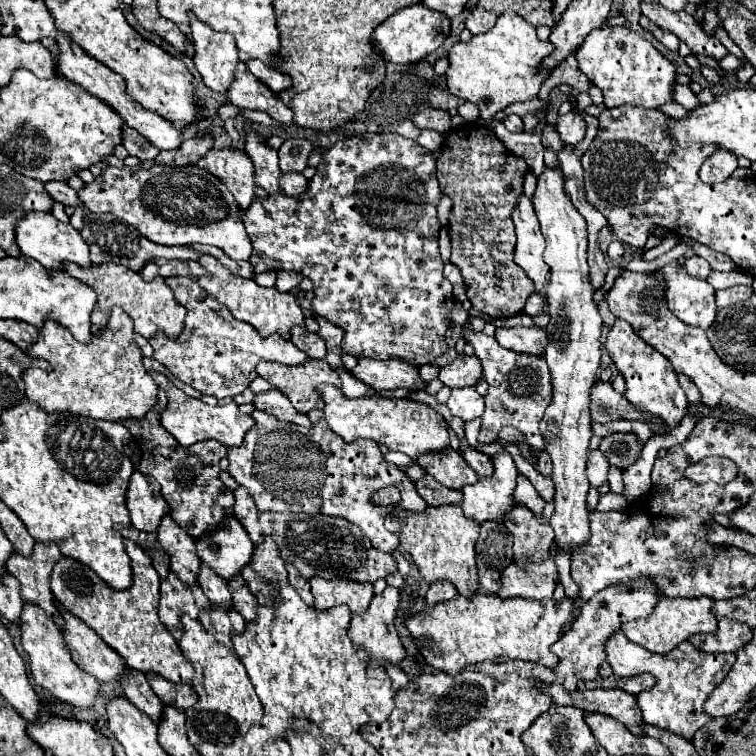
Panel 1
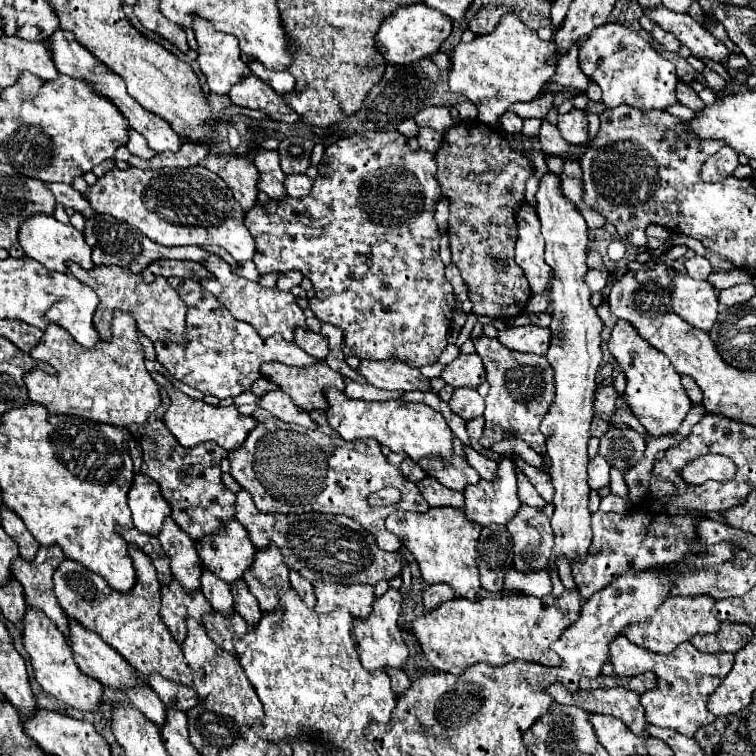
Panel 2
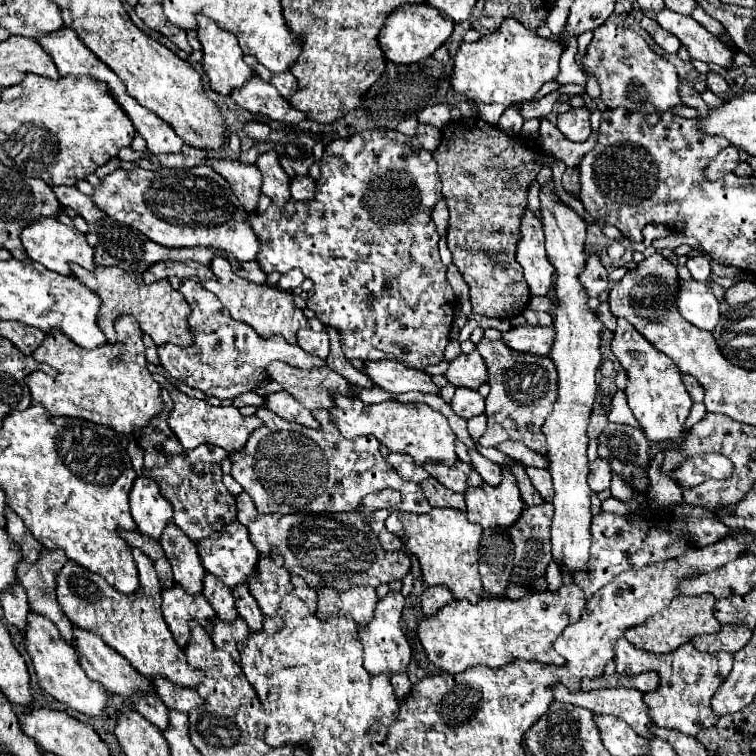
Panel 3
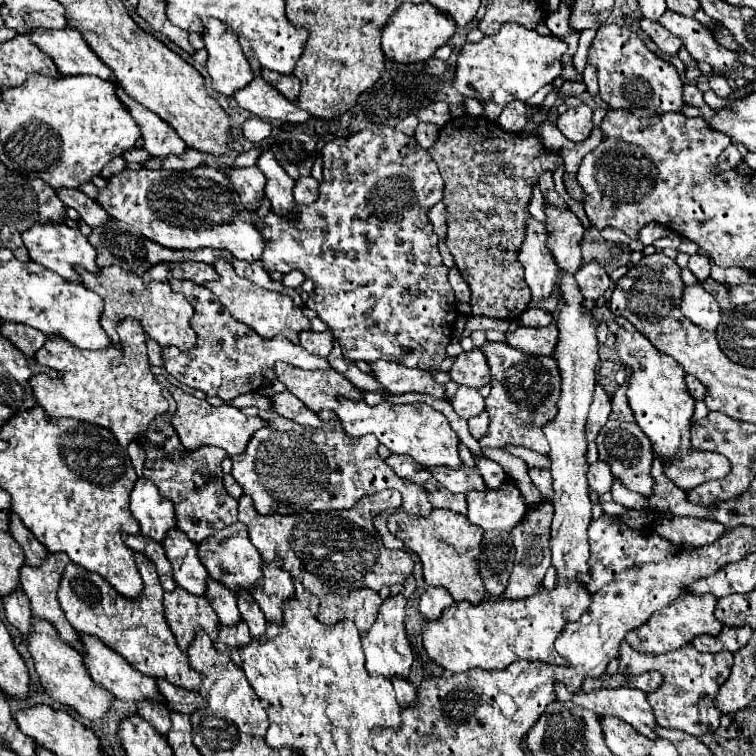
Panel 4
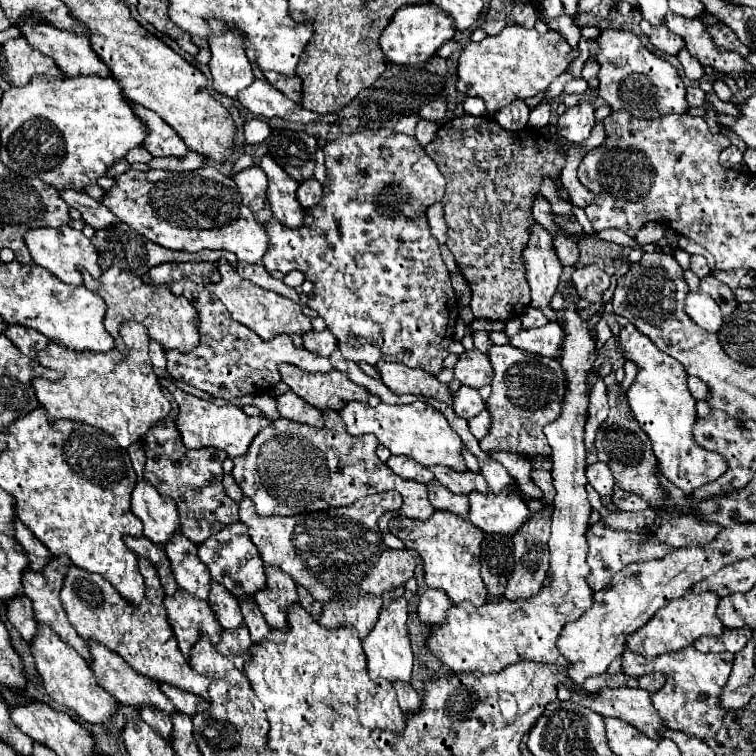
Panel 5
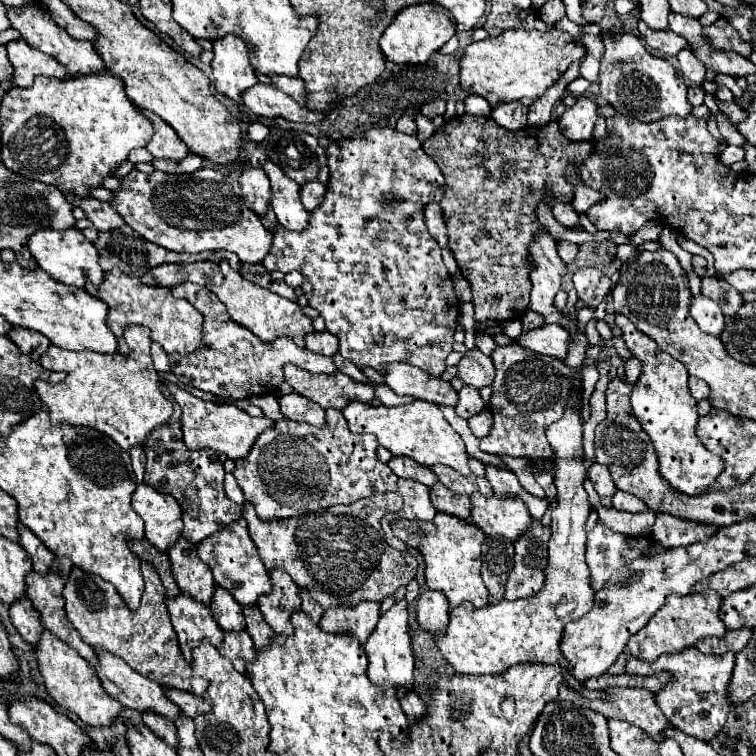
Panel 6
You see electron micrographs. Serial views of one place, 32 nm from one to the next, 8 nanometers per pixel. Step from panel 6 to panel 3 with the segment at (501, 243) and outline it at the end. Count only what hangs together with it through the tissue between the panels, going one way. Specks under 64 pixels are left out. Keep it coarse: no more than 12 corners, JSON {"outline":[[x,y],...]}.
{"outline":[[482,118],[432,152],[472,312],[512,320],[528,188],[554,156]]}

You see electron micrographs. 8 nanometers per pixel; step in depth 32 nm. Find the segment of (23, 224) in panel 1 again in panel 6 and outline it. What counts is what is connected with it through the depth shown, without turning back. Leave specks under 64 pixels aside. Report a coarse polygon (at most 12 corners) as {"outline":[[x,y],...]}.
{"outline":[[40,230],[28,248],[58,282],[102,284],[98,250],[80,230]]}

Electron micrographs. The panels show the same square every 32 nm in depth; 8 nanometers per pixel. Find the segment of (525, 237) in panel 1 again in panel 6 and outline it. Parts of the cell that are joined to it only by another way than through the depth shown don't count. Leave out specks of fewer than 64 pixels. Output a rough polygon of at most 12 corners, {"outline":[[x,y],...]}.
{"outline":[[540,234],[534,262],[530,308],[544,324],[560,322],[554,306],[566,264],[556,240]]}

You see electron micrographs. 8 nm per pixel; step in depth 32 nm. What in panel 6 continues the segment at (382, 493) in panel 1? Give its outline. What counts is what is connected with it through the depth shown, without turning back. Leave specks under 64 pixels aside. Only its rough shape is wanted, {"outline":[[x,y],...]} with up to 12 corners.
{"outline":[[376,494],[272,522],[242,516],[268,570],[326,610],[382,602],[416,576]]}

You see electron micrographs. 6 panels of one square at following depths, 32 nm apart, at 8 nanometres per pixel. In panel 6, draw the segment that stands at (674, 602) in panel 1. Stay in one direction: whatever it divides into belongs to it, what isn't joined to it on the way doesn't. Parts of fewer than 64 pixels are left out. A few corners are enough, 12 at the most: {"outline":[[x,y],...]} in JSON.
{"outline":[[690,592],[666,602],[630,638],[628,652],[654,662],[722,638],[722,596]]}

